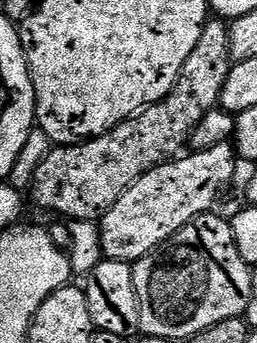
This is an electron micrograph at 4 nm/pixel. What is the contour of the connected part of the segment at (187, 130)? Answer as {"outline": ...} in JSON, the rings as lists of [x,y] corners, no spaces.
{"outline":[[[209,18],[198,45],[194,45],[194,53],[190,53],[186,61],[180,80],[159,103],[151,103],[125,123],[104,135],[97,135],[95,139],[53,146],[42,165],[38,165],[38,173],[30,188],[37,201],[46,210],[57,211],[60,214],[57,216],[72,221],[96,221],[147,171],[179,156],[185,150],[183,147],[189,146],[196,126],[204,120],[206,113],[217,110],[222,85],[226,85],[226,77],[234,62],[229,28],[223,18]]]}

